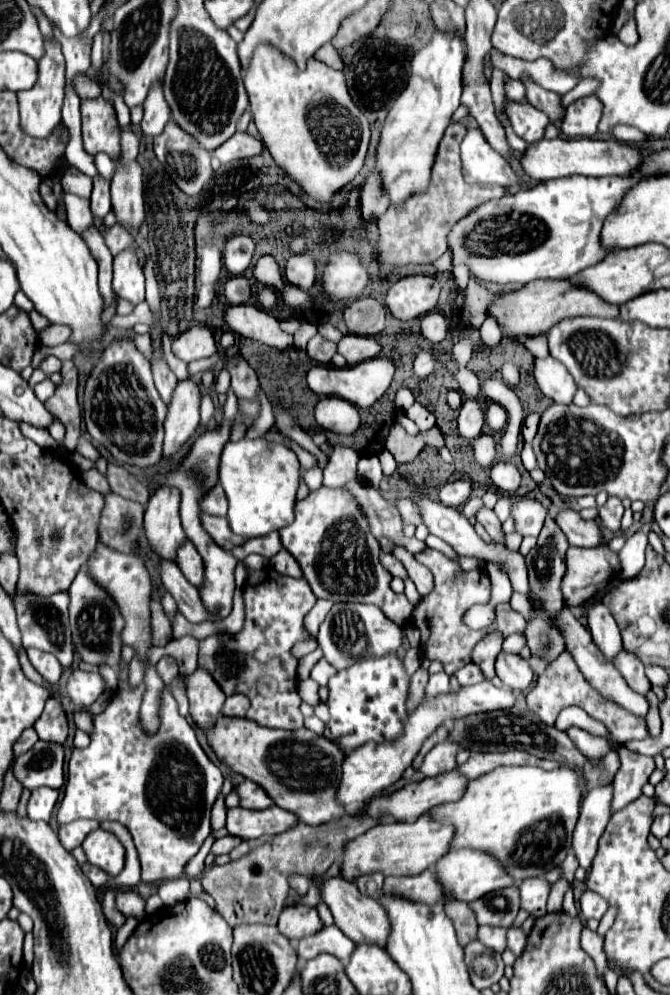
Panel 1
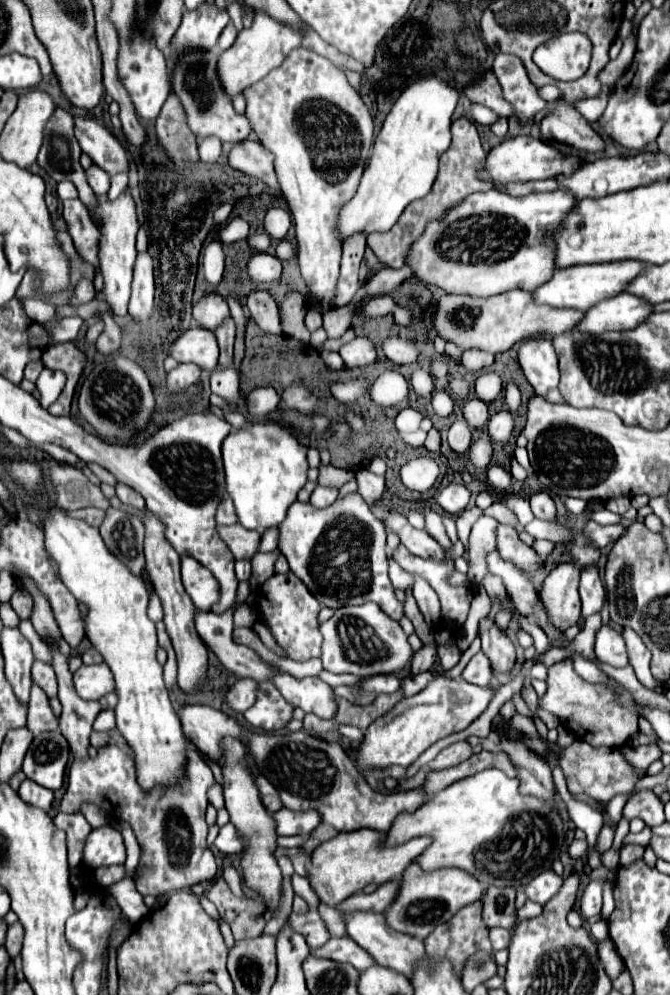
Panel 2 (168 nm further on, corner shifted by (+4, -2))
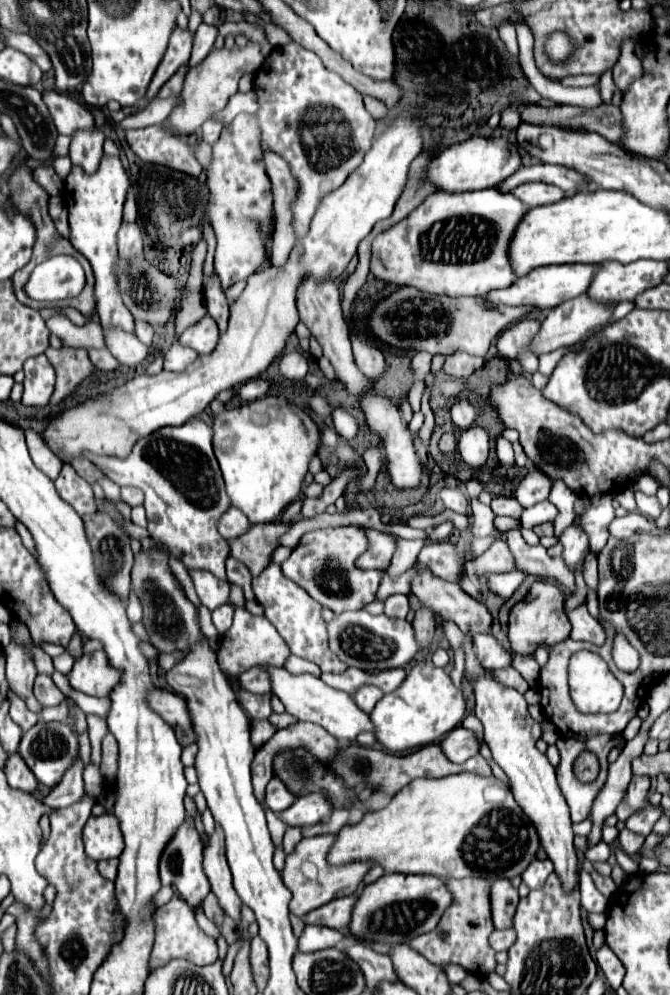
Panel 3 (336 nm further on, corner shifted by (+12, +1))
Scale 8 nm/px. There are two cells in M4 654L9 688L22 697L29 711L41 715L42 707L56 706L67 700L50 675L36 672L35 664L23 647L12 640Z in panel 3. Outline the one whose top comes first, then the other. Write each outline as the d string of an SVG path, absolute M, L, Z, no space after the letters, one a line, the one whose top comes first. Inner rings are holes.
M12 640L4 649L4 654L9 688L22 697L29 711L41 715L42 706L34 694L37 672L29 653Z
M37 673L34 681L34 694L42 707L56 706L67 697L51 680L51 676L44 673Z

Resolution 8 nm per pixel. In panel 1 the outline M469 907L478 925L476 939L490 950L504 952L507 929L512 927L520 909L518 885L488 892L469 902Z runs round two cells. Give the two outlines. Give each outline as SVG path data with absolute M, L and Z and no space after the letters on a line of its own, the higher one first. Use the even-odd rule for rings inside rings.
M518 885L488 892L469 902L475 914L477 925L496 926L503 929L512 927L520 909Z
M478 925L476 939L482 942L484 946L487 946L487 948L490 948L490 950L502 953L506 950L506 934L507 929L496 926Z

